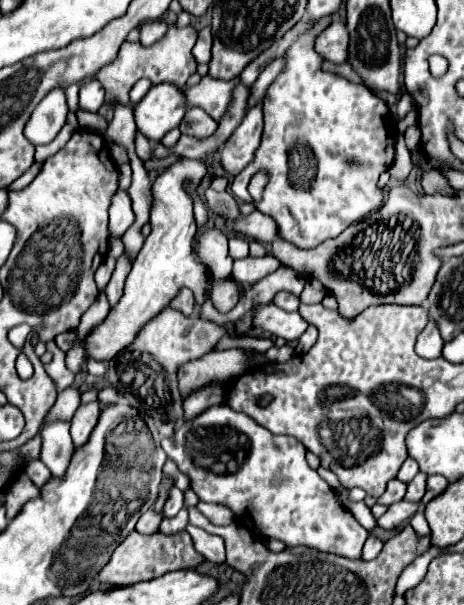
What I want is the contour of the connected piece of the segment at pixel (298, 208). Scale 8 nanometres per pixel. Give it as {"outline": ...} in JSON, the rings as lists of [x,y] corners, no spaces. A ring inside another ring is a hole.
{"outline":[[[332,16],[312,20],[312,26],[298,34],[292,46],[284,52],[284,70],[268,86],[262,100],[264,132],[254,160],[232,180],[230,190],[242,202],[254,202],[248,194],[250,178],[256,172],[268,174],[262,200],[256,208],[272,216],[280,228],[280,236],[298,248],[314,248],[328,238],[336,238],[344,228],[364,220],[382,206],[382,190],[376,186],[378,176],[390,168],[394,160],[392,142],[396,138],[396,126],[390,124],[392,116],[382,98],[370,92],[366,86],[356,86],[340,74],[320,68],[322,56],[314,50],[316,36],[332,24]]]}

